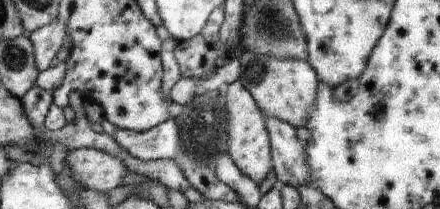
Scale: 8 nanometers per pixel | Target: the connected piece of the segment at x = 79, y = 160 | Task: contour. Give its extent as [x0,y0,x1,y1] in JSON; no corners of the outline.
[65,148,129,193]

